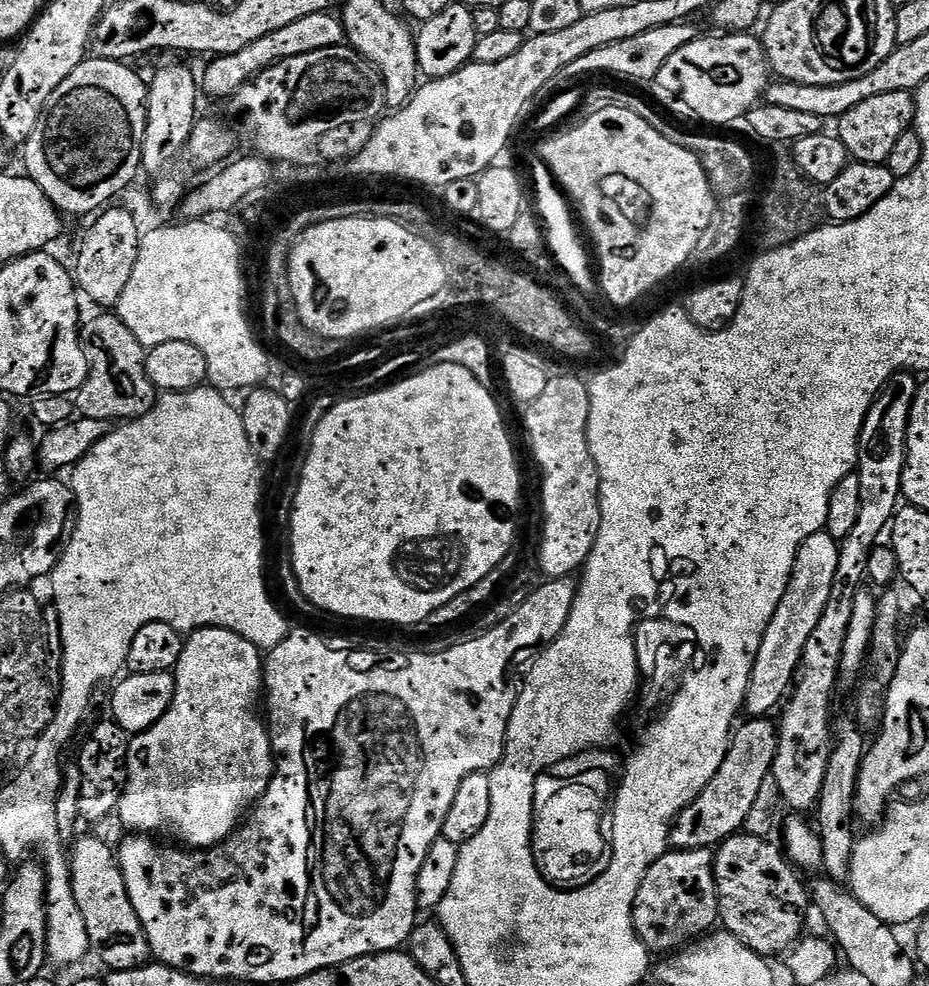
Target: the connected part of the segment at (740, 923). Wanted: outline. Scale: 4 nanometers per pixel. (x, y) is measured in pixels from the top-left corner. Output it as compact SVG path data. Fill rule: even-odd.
M737 834L725 840L714 852L716 893L720 899L719 923L730 934L734 934L734 938L765 958L783 957L805 935L804 911L810 908L810 892L806 884L800 881L801 873L784 855L781 845L772 842L768 838Z

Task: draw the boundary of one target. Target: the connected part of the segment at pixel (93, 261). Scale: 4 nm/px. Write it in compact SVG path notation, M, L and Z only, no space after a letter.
M105 207L91 221L93 224L80 244L80 253L76 256L74 267L74 279L79 291L85 297L88 295L94 303L101 304L104 310L115 309L122 298L122 290L126 290L126 282L130 282L130 274L134 274L134 262L138 262L142 235L139 222L126 209L116 207Z

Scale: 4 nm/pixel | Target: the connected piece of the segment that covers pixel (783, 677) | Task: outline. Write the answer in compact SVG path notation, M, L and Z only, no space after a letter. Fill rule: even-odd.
M826 530L811 535L799 548L788 589L779 603L778 610L775 611L774 618L766 628L755 659L754 670L751 672L744 707L749 717L764 718L771 715L770 712L776 706L778 708L791 691L803 663L806 643L822 620L822 614L830 599L834 576L838 572L839 557L839 541Z

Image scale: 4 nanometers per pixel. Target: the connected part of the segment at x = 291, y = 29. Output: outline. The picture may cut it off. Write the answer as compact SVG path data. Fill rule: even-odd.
M319 12L307 15L290 26L284 26L276 30L273 35L260 38L257 42L250 43L245 49L236 54L215 57L204 76L200 80L201 89L212 98L229 99L248 80L252 80L262 70L270 65L288 57L297 57L299 54L313 53L314 50L328 49L328 47L341 45L346 38L343 21L333 13ZM336 16L336 17L335 17Z

